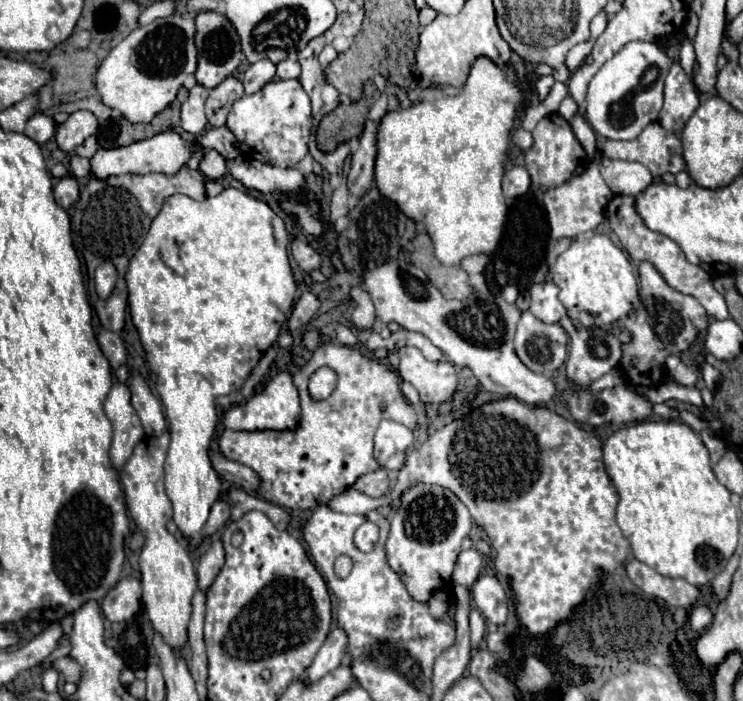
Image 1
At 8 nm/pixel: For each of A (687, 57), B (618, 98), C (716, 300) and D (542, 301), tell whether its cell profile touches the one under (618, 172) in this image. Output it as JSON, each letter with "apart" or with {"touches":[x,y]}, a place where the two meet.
{"A":"apart","B":"apart","C":{"touches":[625,195]},"D":"apart"}

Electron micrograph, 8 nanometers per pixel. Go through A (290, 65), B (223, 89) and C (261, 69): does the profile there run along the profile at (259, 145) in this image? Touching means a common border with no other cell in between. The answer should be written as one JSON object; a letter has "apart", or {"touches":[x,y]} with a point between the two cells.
{"A":{"touches":[287,79]},"B":{"touches":[231,107]},"C":{"touches":[262,86]}}

